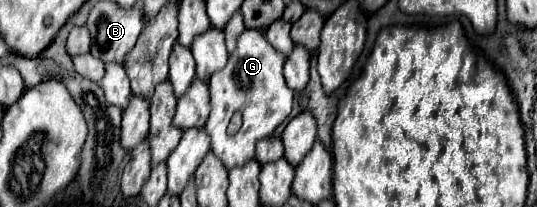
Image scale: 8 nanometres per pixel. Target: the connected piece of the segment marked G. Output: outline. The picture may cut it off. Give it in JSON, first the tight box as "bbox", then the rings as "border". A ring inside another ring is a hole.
{"bbox":[206,30,294,170],"border":[[[244,30],[244,34],[238,38],[238,50],[230,54],[228,64],[216,74],[212,74],[208,82],[212,96],[212,112],[206,122],[206,134],[212,140],[212,152],[224,162],[226,170],[242,166],[242,162],[254,158],[256,142],[266,136],[272,136],[274,130],[292,112],[294,92],[284,82],[284,60],[286,56],[278,54],[270,46],[262,30]],[[234,112],[242,114],[242,126],[238,128],[238,132],[230,134],[228,124]]]}

